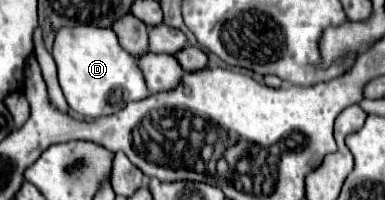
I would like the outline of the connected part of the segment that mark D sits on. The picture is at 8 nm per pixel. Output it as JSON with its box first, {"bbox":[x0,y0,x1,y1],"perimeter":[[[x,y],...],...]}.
{"bbox":[53,25,149,119],"perimeter":[[[89,25],[61,27],[53,41],[53,59],[57,65],[59,85],[69,103],[69,109],[83,117],[97,119],[111,115],[117,113],[123,103],[139,101],[149,95],[135,57],[123,51],[117,35],[113,35],[111,29]]]}

